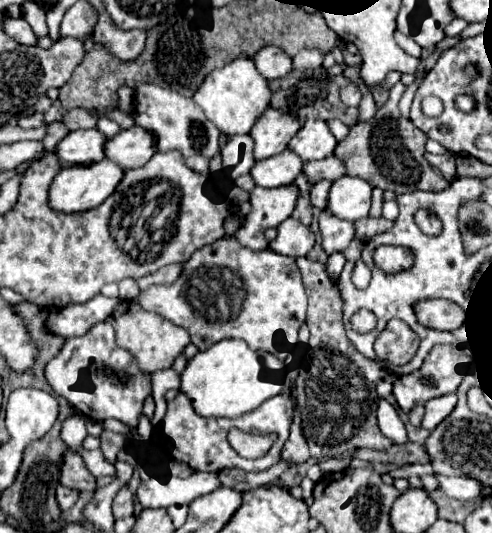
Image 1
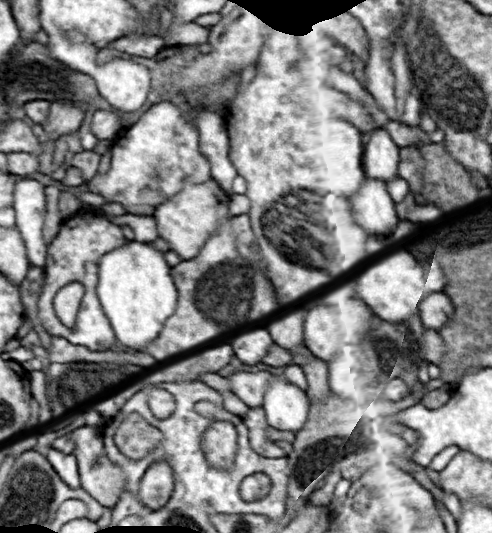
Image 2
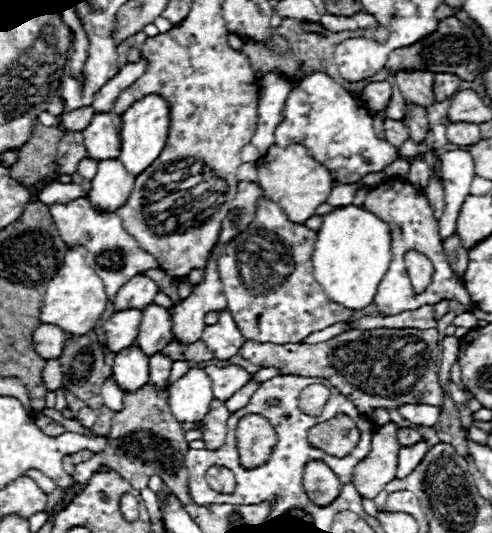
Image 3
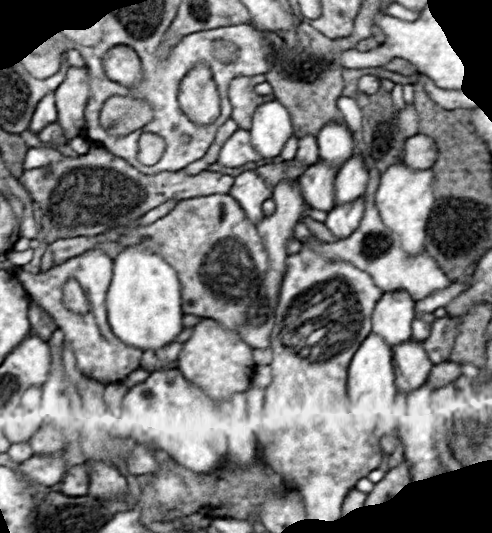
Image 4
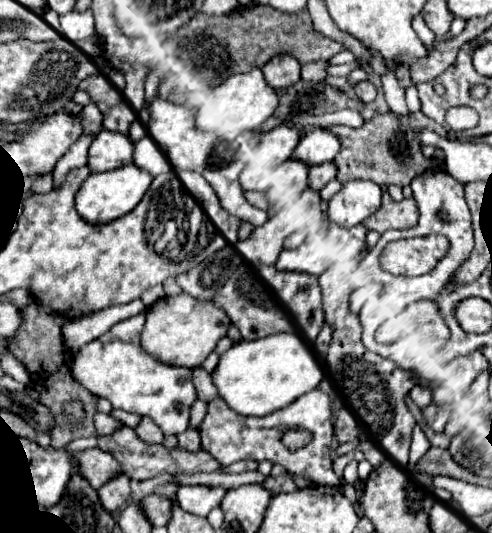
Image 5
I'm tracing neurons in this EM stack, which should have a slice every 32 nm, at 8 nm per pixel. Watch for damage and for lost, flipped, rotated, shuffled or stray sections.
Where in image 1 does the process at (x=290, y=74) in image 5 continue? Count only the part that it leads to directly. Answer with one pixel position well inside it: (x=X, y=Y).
(x=272, y=64)

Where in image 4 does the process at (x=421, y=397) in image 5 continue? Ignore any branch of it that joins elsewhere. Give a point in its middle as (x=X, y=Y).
(x=79, y=143)

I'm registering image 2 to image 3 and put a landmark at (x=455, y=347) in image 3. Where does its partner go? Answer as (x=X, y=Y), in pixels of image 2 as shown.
(x=33, y=382)

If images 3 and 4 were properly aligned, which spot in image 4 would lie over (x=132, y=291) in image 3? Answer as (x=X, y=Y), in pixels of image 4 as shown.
(x=351, y=217)

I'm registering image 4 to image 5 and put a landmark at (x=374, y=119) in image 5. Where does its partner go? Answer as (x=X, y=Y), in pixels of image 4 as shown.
(x=339, y=85)

